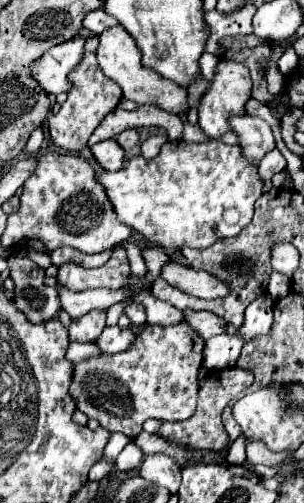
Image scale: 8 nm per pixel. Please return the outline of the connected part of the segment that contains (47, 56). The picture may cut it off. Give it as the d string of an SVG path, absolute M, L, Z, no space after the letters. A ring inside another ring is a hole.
M74 37L52 47L36 61L36 65L32 67L32 75L46 93L58 95L70 91L72 81L68 75L74 67L80 65L80 59L84 57L84 43L86 37Z

